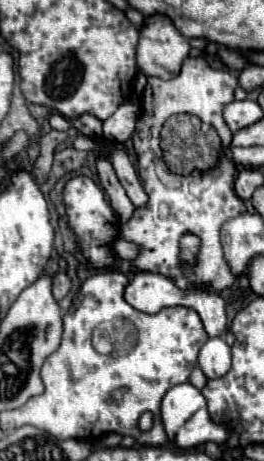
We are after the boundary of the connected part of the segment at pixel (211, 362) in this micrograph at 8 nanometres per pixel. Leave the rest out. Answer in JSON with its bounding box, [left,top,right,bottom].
[198,337,230,379]

